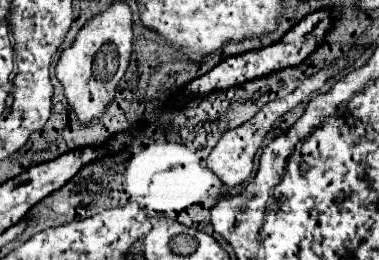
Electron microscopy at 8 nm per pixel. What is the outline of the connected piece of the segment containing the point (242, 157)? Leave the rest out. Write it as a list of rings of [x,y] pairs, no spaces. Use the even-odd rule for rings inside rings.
[[[302,82],[292,94],[288,94],[284,100],[268,102],[254,118],[250,118],[248,122],[244,122],[242,126],[234,128],[234,130],[228,130],[228,132],[220,138],[220,142],[212,148],[212,152],[210,152],[210,156],[208,156],[208,168],[210,168],[210,170],[222,180],[222,184],[226,184],[228,188],[242,184],[242,182],[250,176],[250,172],[252,172],[252,162],[254,162],[254,154],[258,152],[258,148],[260,148],[262,140],[266,138],[266,134],[270,132],[272,124],[274,124],[282,114],[286,114],[288,110],[292,110],[294,106],[298,106],[300,102],[304,102],[304,82]]]

